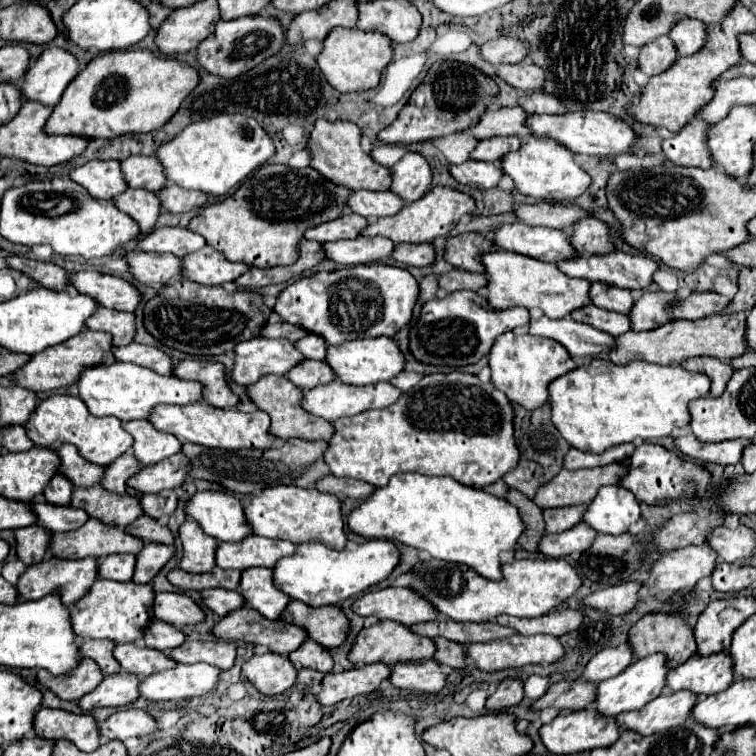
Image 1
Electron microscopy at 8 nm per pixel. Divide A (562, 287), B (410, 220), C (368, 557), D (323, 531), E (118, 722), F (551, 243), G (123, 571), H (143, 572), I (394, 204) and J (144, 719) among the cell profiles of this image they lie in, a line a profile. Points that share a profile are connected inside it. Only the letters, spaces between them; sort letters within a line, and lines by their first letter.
A
B
C
D
E J
F
G
H
I

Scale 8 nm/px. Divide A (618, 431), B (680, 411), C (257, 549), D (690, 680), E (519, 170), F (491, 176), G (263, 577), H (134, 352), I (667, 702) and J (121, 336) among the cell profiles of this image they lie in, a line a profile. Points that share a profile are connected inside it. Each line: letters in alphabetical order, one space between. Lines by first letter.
A B
C
D
E
F
G
H
I
J

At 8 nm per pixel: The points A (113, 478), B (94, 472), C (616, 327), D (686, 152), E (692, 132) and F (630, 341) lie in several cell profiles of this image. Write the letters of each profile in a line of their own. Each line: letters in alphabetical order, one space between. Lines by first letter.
A
B
C
D E
F

